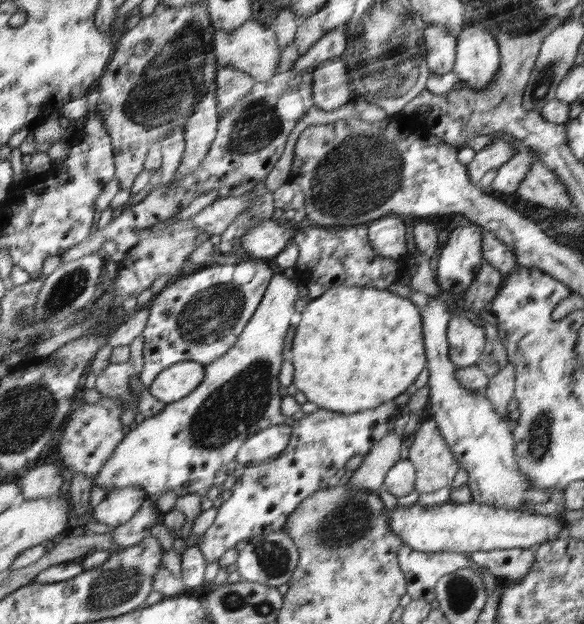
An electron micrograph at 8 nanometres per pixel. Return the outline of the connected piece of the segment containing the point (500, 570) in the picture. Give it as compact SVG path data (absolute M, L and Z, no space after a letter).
M496 549L473 552L468 555L475 566L485 570L485 576L511 578L513 581L527 575L527 571L531 571L531 566L534 564L534 549Z

